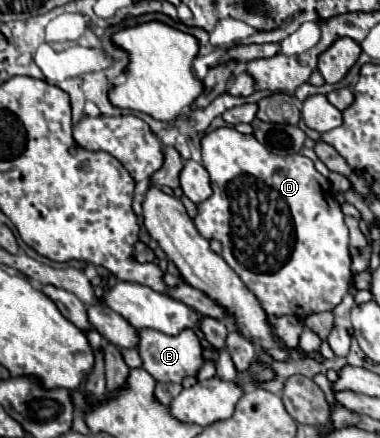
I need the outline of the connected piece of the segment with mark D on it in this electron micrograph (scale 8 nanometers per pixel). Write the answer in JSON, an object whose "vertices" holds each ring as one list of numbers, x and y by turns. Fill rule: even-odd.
{"vertices":[[219,128,215,132,209,132,203,136,201,140,201,154,203,154,203,166,211,176,211,188,213,188,213,196,209,200,205,200,203,204,197,206,199,214,195,218,195,226,199,230,201,236,205,236,207,240,219,240,223,244,223,260,233,268,233,272,247,284,247,288,259,298,259,302,263,304,265,312,271,316,295,316,297,320,305,320,311,314,317,312,327,312,333,310,337,304,341,304,343,296,347,294,347,290,353,286,353,272,351,272,351,254,349,254,349,232,347,226,343,222,343,212,339,202,335,200,335,194,331,190,331,184,327,178,323,178,313,162,301,154,293,154,293,156,277,156,273,152,269,152,263,144,259,144,255,140,255,136,245,136,239,134,235,128]]}

